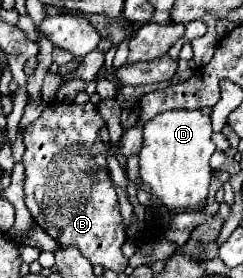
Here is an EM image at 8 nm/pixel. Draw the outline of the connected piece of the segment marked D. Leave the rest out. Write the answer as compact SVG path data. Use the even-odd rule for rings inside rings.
M170 110L144 124L144 144L140 150L140 176L150 184L152 194L172 212L200 212L208 198L210 156L216 150L210 140L210 116L202 110Z

